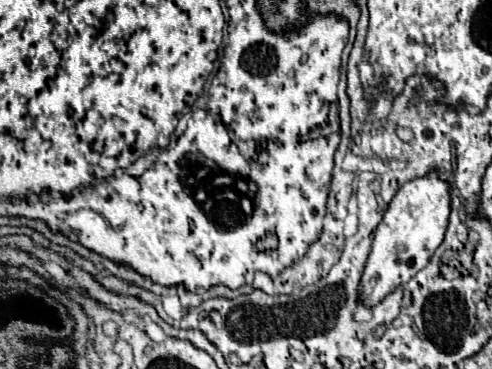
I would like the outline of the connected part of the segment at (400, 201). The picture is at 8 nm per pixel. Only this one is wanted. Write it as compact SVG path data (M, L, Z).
M438 170L406 182L392 198L372 244L362 282L360 298L364 306L378 304L396 286L406 284L418 270L422 270L434 250L442 244L450 218L450 182L440 178Z

